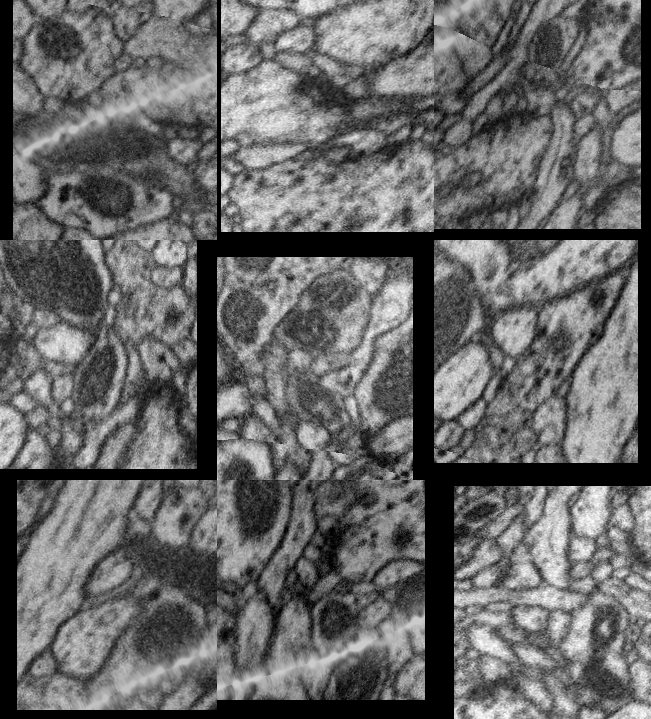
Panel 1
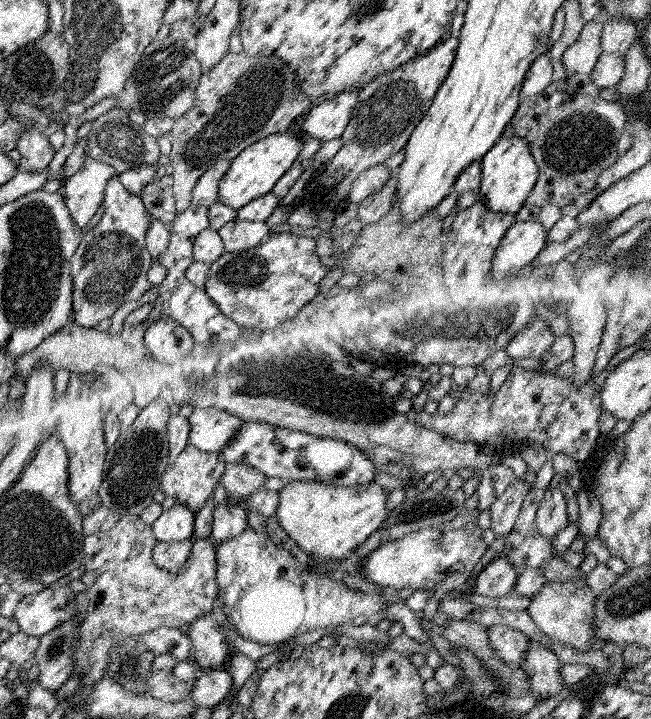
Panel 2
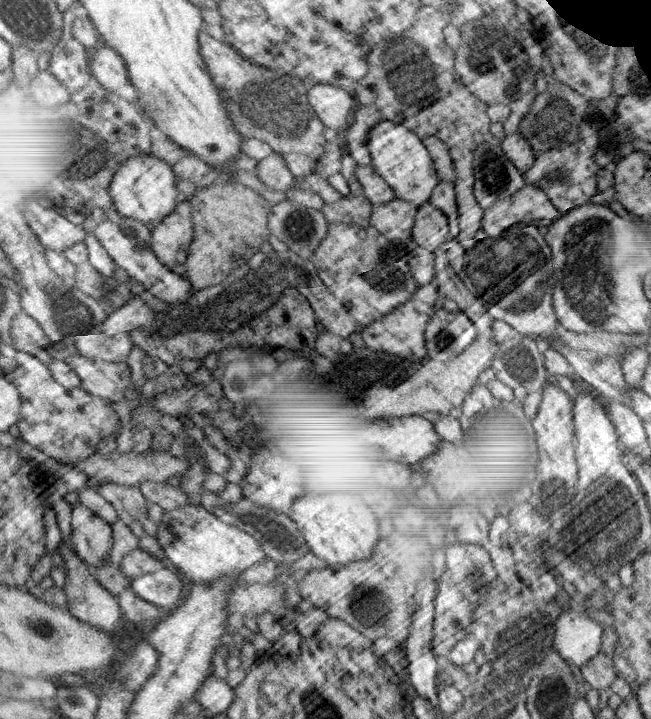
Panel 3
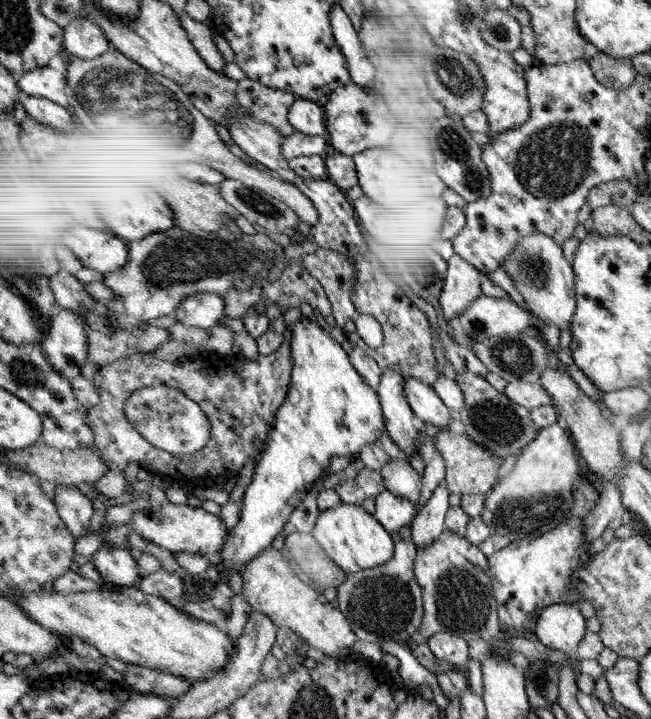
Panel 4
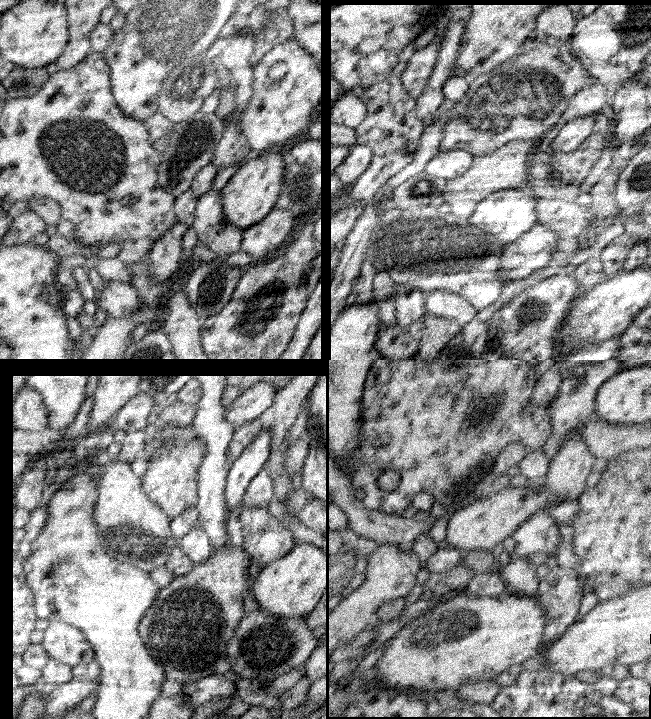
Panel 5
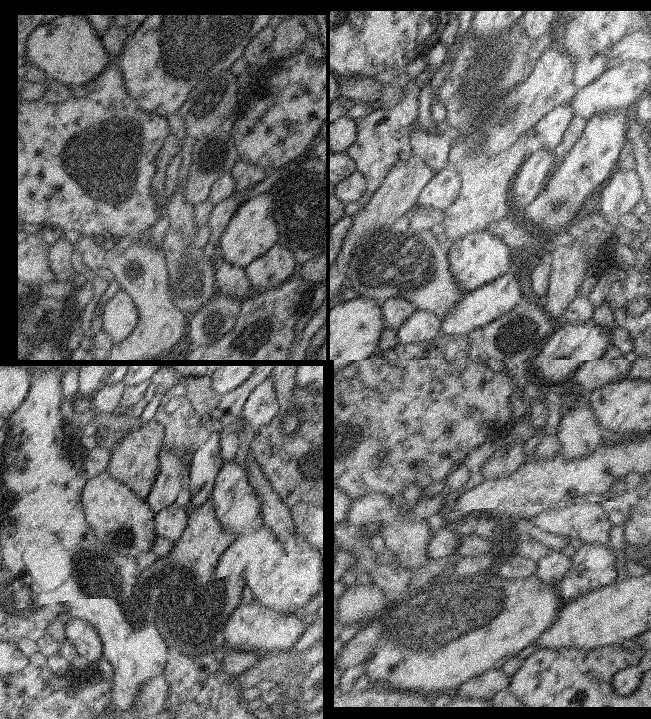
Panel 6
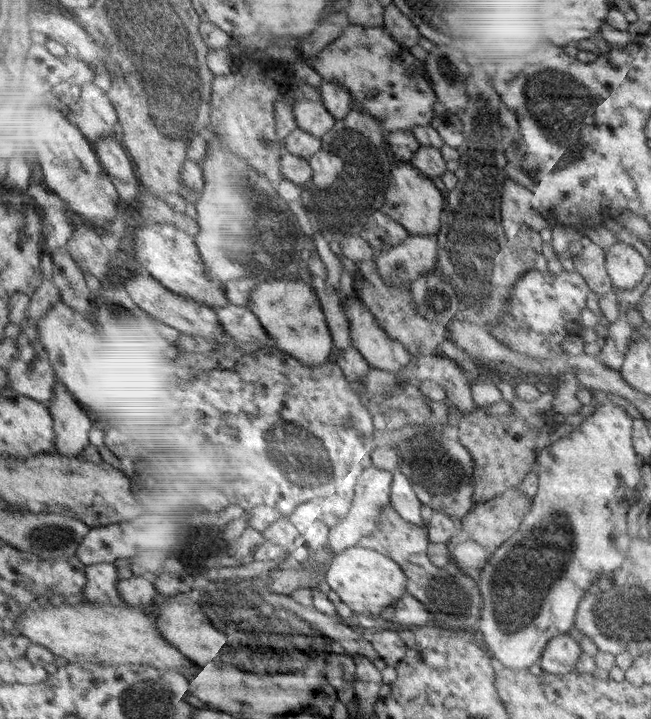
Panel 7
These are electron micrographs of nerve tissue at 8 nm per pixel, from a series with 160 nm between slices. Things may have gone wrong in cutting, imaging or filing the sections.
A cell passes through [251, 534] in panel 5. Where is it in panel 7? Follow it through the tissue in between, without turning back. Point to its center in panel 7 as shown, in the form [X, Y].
[372, 493]

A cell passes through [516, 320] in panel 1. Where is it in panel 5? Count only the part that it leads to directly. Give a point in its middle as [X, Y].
[349, 110]

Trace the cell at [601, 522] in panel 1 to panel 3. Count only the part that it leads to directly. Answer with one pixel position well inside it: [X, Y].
[92, 538]

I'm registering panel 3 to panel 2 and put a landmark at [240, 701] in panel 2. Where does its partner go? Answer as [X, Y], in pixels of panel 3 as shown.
[420, 693]

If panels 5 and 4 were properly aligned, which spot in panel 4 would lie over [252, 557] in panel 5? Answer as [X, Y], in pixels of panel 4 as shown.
[402, 526]

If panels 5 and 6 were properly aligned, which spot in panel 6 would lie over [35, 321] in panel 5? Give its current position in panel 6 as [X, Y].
[57, 344]

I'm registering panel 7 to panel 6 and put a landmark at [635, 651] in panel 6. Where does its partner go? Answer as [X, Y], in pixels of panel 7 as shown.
[50, 669]

